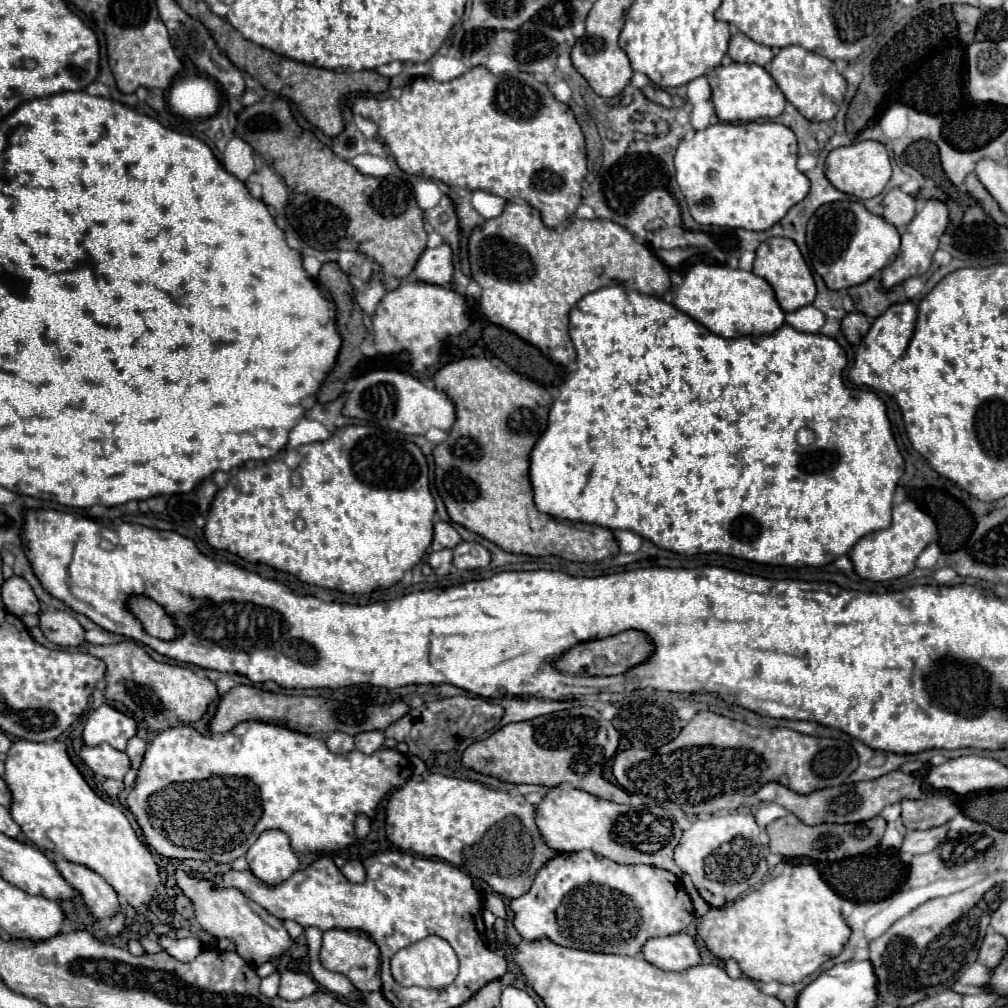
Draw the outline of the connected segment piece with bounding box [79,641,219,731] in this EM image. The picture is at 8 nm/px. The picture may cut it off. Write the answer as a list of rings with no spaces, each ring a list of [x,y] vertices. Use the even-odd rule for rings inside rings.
[[[123,641],[117,645],[101,647],[83,643],[79,651],[87,651],[105,661],[107,699],[123,703],[127,711],[137,721],[145,721],[151,731],[163,731],[167,727],[173,727],[175,723],[195,723],[207,713],[209,705],[219,699],[219,691],[211,679],[197,677],[197,673],[189,667],[157,663],[137,643]]]

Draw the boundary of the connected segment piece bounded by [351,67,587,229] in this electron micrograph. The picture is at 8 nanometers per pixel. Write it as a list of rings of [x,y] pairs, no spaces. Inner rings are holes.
[[[473,67],[469,69],[465,75],[453,79],[453,81],[447,81],[447,83],[439,83],[431,77],[417,77],[413,79],[411,83],[407,83],[403,87],[403,93],[399,99],[393,99],[393,97],[387,97],[387,99],[377,99],[377,97],[355,97],[351,99],[351,109],[353,113],[357,115],[363,115],[371,121],[375,121],[379,125],[379,137],[383,139],[383,143],[389,145],[397,165],[405,171],[405,173],[411,173],[411,175],[421,175],[421,177],[431,177],[431,179],[437,179],[437,181],[443,181],[445,185],[449,187],[463,187],[463,189],[469,189],[469,191],[487,191],[487,193],[493,193],[493,195],[499,195],[503,197],[505,201],[511,201],[511,199],[523,199],[527,201],[531,207],[539,209],[541,217],[543,217],[543,223],[551,229],[557,229],[557,225],[565,223],[565,221],[571,221],[575,217],[575,211],[581,203],[581,191],[583,191],[583,181],[585,181],[585,175],[587,175],[587,149],[585,149],[585,137],[583,137],[583,129],[579,127],[573,111],[555,99],[555,95],[551,93],[549,85],[547,83],[541,83],[537,81],[531,73],[523,73],[523,71],[515,71],[515,73],[503,73],[503,75],[493,75],[489,69],[485,67]]]

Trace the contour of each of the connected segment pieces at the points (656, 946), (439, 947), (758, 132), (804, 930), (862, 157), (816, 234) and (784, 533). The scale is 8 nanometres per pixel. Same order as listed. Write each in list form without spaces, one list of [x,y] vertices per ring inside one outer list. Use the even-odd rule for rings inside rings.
[[[677,933],[669,937],[649,939],[643,945],[643,959],[663,971],[683,973],[689,967],[701,963],[701,951],[697,947],[697,939],[687,933]]]
[[[431,935],[395,953],[395,957],[391,959],[391,973],[395,979],[399,979],[401,985],[407,985],[407,987],[417,985],[417,987],[441,991],[447,985],[451,985],[451,981],[455,981],[459,973],[459,959],[455,957],[455,951],[451,949],[451,945],[447,945],[447,941],[443,941],[437,935]]]
[[[773,121],[715,123],[703,131],[695,131],[679,143],[675,153],[675,169],[676,181],[687,199],[689,211],[701,225],[765,231],[781,221],[789,207],[805,199],[809,193],[807,175],[797,169],[797,137],[789,127]]]
[[[787,865],[781,875],[769,879],[761,889],[737,899],[725,909],[709,909],[705,917],[697,923],[699,937],[707,943],[709,951],[719,959],[735,959],[743,971],[753,981],[779,981],[779,983],[799,983],[801,979],[813,975],[823,963],[841,955],[845,949],[851,927],[845,923],[841,907],[843,899],[821,879],[813,865]]]
[[[859,141],[851,143],[849,147],[833,149],[825,161],[825,175],[833,187],[843,193],[855,195],[857,199],[871,199],[879,195],[887,181],[891,179],[891,159],[883,143],[879,141]]]
[[[835,201],[835,203],[821,205],[807,223],[807,247],[809,247],[811,259],[813,259],[811,265],[823,277],[825,285],[829,289],[837,289],[837,291],[865,283],[867,279],[877,275],[885,265],[895,261],[895,257],[899,253],[899,241],[901,241],[901,235],[899,235],[897,227],[887,223],[883,217],[867,211],[865,205],[859,201]]]
[[[621,285],[603,287],[585,295],[569,313],[569,335],[577,351],[577,369],[567,375],[559,387],[559,397],[549,411],[549,425],[531,451],[531,487],[537,507],[557,519],[593,523],[607,529],[627,529],[643,539],[653,541],[661,549],[681,555],[723,553],[765,565],[791,567],[823,567],[835,557],[847,555],[853,545],[867,533],[887,529],[891,525],[893,493],[905,473],[903,455],[895,443],[887,407],[871,389],[851,389],[843,383],[847,355],[843,347],[821,333],[801,333],[791,325],[761,337],[725,339],[679,311],[663,299],[629,291]],[[807,427],[815,433],[815,441],[807,447],[797,443],[797,431]]]

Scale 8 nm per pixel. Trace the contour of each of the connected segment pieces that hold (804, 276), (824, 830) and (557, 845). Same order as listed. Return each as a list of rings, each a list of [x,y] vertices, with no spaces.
[[[769,237],[767,241],[763,241],[759,245],[757,259],[755,259],[755,265],[753,265],[753,273],[769,281],[769,285],[773,287],[777,301],[779,301],[779,305],[785,313],[801,309],[801,307],[813,303],[813,299],[815,299],[813,275],[811,275],[807,263],[805,263],[797,243],[787,239],[787,237]]]
[[[785,815],[771,825],[767,825],[767,835],[769,835],[769,849],[771,853],[783,855],[783,857],[811,857],[817,861],[837,861],[845,857],[855,857],[859,853],[869,851],[871,847],[879,845],[883,831],[887,827],[887,821],[883,817],[873,817],[863,823],[845,823],[845,825],[815,825],[809,827],[801,823],[795,815]]]
[[[559,785],[547,791],[545,799],[537,805],[535,815],[537,827],[551,849],[561,853],[589,849],[597,855],[609,857],[615,863],[645,863],[675,873],[677,877],[683,875],[683,871],[673,861],[673,849],[679,845],[679,837],[683,835],[681,827],[677,821],[653,815],[649,809],[619,805],[571,785]]]

